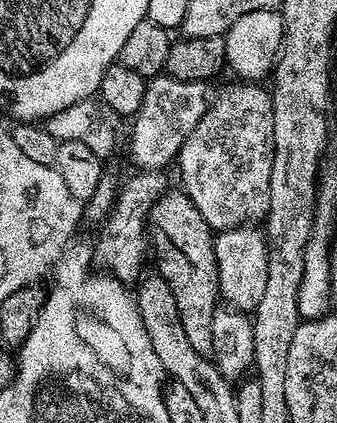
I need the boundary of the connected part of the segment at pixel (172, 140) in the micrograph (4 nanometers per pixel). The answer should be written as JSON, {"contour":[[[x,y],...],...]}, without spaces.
{"contour":[[[168,74],[155,75],[146,84],[144,99],[141,107],[134,116],[132,133],[130,135],[130,155],[139,170],[165,170],[166,165],[177,158],[178,151],[182,148],[184,141],[191,135],[192,129],[200,121],[210,104],[208,97],[209,87],[205,82],[186,82],[173,78]]]}

